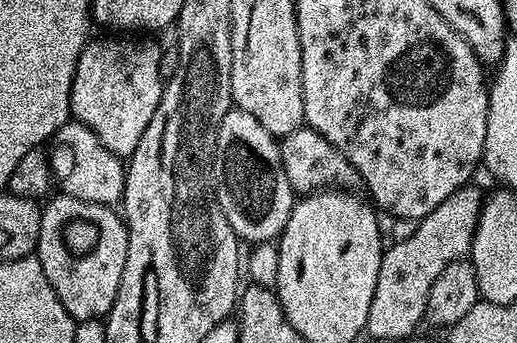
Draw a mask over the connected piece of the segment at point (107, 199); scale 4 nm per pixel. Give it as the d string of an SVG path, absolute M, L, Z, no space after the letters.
M68 120L64 127L54 132L54 136L48 142L48 156L50 158L50 171L52 181L58 185L67 197L84 199L88 203L100 203L101 205L117 206L124 195L126 186L126 165L123 158L117 157L87 125L79 121Z

